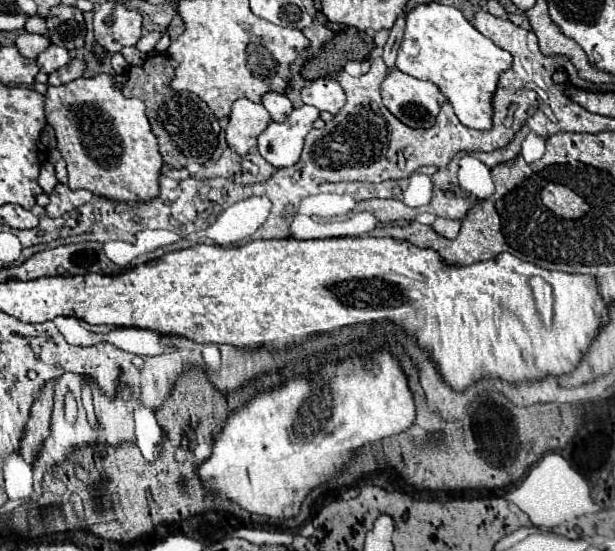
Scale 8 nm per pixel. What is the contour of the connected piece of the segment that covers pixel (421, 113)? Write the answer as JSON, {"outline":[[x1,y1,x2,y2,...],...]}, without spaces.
{"outline":[[390,69,382,83,382,101,402,123,432,127,438,115,440,89,430,81,414,79,400,69]]}

